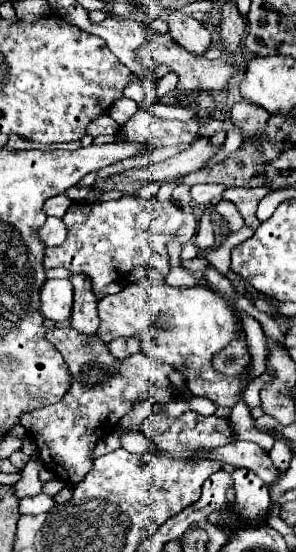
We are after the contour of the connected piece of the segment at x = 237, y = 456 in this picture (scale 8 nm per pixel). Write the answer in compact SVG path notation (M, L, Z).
M233 440L227 446L211 450L211 454L209 452L201 452L197 456L199 458L211 458L211 460L223 460L223 462L253 470L267 484L273 484L277 480L277 468L273 466L269 454L255 442Z

